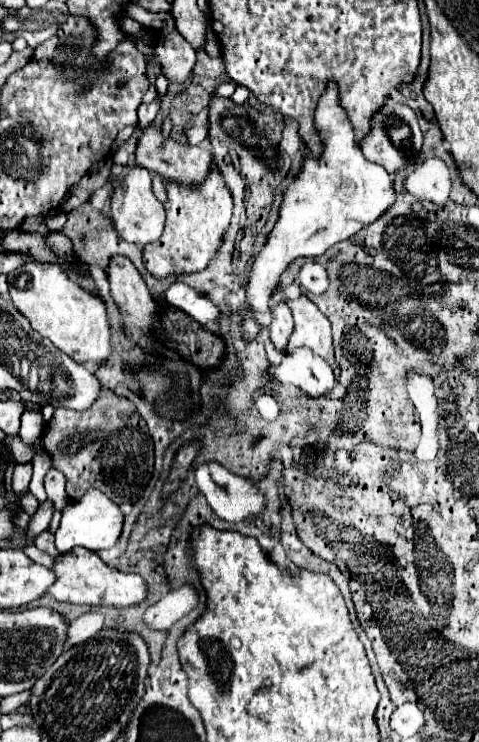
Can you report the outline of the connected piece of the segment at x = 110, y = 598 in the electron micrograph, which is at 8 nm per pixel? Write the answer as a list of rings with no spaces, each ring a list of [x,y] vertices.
[[[74,548],[64,556],[54,558],[54,574],[58,580],[50,586],[50,594],[58,602],[70,602],[70,604],[88,604],[88,606],[106,606],[106,608],[130,608],[146,600],[148,586],[138,574],[124,574],[108,564],[102,562],[102,558],[96,552],[90,552],[86,548]]]

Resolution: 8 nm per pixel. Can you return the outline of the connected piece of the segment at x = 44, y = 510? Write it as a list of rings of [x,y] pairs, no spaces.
[[[50,500],[42,502],[42,504],[38,506],[34,518],[30,520],[30,526],[28,526],[26,534],[28,534],[28,536],[38,536],[38,534],[42,534],[42,532],[48,528],[48,524],[50,524],[52,512],[54,512],[54,504],[52,504]]]

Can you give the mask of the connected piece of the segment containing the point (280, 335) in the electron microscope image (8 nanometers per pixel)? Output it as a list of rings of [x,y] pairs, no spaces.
[[[280,302],[272,310],[272,324],[270,324],[270,340],[272,340],[274,348],[280,352],[286,352],[292,332],[294,332],[292,312],[284,302]]]

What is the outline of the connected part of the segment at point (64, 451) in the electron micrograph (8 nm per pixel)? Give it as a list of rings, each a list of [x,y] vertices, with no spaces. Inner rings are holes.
[[[102,390],[102,396],[86,412],[70,412],[66,408],[58,408],[50,426],[44,430],[44,446],[52,456],[54,468],[66,476],[66,492],[72,500],[78,500],[88,488],[98,488],[110,494],[114,500],[118,498],[120,504],[136,504],[142,498],[154,472],[154,444],[144,418],[136,412],[136,406],[132,402],[118,398],[112,390]],[[132,440],[138,440],[138,448],[132,446]]]

